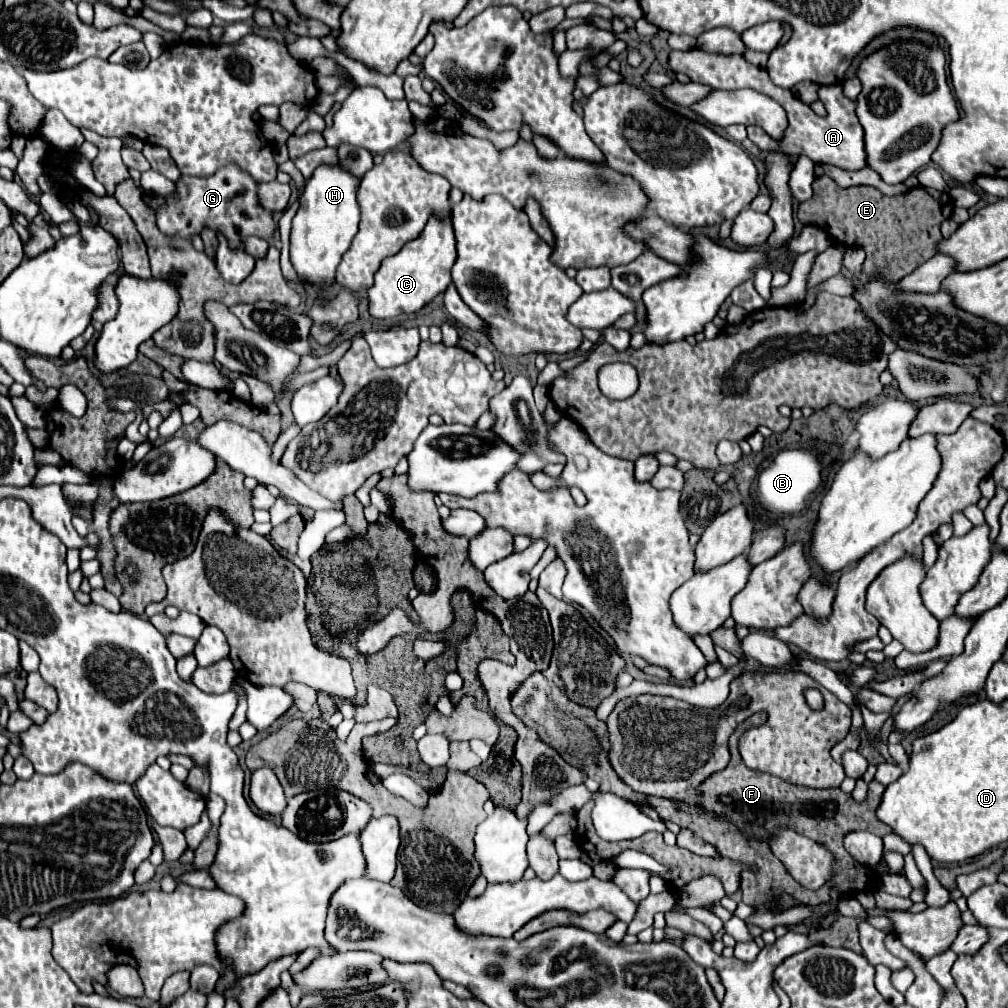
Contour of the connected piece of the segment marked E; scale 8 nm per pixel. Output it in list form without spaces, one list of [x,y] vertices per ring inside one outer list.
[[[816,178],[814,196],[798,206],[798,220],[804,226],[822,228],[838,246],[852,248],[862,246],[866,252],[864,274],[880,274],[884,282],[898,282],[898,278],[910,274],[916,266],[936,254],[936,242],[940,238],[940,222],[952,216],[954,202],[948,192],[916,186],[900,196],[884,196],[874,186],[834,186],[830,178]]]

